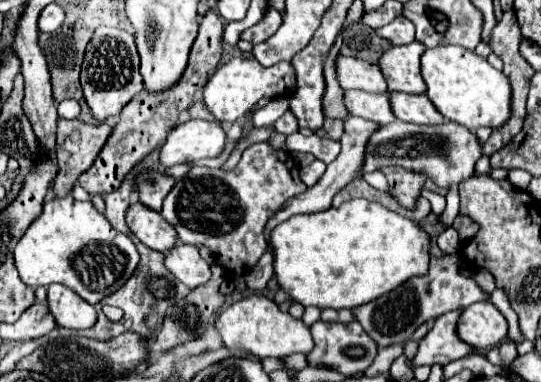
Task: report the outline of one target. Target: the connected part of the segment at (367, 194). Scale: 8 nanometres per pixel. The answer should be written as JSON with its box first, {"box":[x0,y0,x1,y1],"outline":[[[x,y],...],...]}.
{"box":[332,178,412,218],"outline":[[[356,178],[356,180],[352,180],[348,186],[344,186],[344,190],[340,190],[340,192],[336,194],[336,198],[332,200],[332,206],[338,208],[342,202],[346,202],[346,200],[354,200],[354,198],[366,198],[366,200],[370,200],[370,202],[378,202],[378,204],[382,204],[382,206],[394,210],[394,212],[402,212],[402,214],[406,214],[408,218],[412,216],[410,210],[404,210],[396,200],[386,198],[386,192],[380,192],[380,190],[368,186],[368,182],[364,182],[362,178]]]}

